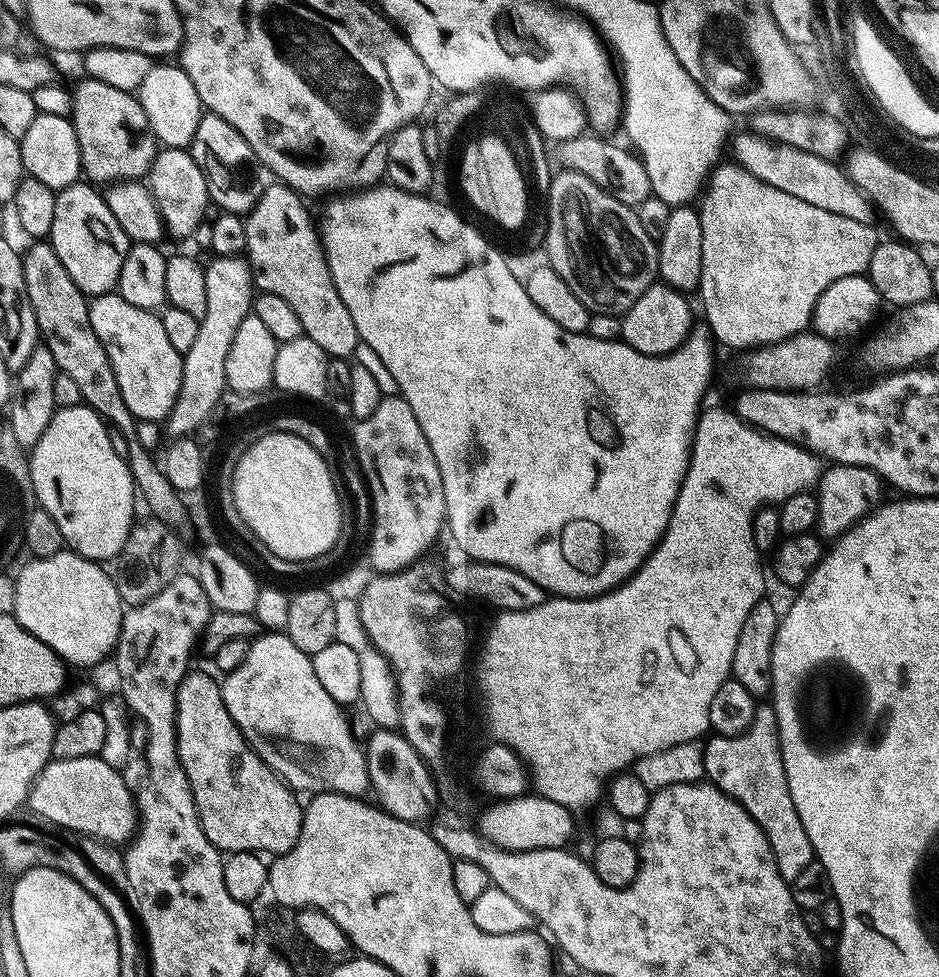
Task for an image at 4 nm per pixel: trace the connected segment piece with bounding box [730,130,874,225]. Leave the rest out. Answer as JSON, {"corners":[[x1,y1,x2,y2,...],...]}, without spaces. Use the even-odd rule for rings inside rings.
{"corners":[[748,130,740,133,737,131,731,137,730,150,731,148,731,159,766,186,794,194,794,198,802,198,802,202,810,202,810,206,818,206,818,210,830,210,830,214,842,214,842,218,854,218,854,222,867,225,873,223,873,201,867,192,850,179,841,165,840,168,836,165,835,159,827,160,789,144,777,144,775,140,757,136]]}

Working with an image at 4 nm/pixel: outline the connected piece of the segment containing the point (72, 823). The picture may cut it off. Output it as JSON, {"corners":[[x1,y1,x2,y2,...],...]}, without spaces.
{"corners":[[100,756,73,760,53,759,40,771,40,777,32,785,26,804,29,809,32,807,34,815,60,828,69,828,72,832,93,836,108,844,124,846,136,835,138,809,134,792,128,789,122,777,119,771,108,766]]}

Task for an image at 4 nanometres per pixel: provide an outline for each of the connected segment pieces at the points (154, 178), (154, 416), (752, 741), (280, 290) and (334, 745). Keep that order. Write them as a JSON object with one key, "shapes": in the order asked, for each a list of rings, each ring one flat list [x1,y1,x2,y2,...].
{"shapes":[[[161,147,156,153,152,169,148,171,146,183,151,188,152,197,155,198,160,216,164,219,167,235,195,237,198,226,205,223,204,211,210,208,210,199,204,171,191,151]],[[119,294,95,297,89,303,90,323,114,368,122,399,137,421,167,421,182,386,182,353,174,350,155,311,126,302]],[[764,702,759,705,752,719,750,727,737,736,711,737,712,741,705,743,704,747,704,775,711,783,717,784,723,792,735,798,746,812,762,826,762,834,770,842,770,850,776,859,778,874,787,881,794,877,814,859,810,846,810,838,806,838,806,826,802,826,802,818,798,818,798,810,794,810,794,798,790,798,790,786,786,786,786,766,782,766,782,746,778,738,778,714,774,714,771,703]],[[272,182,265,187,257,204,244,216,246,226,246,259,252,268,253,285,260,292,278,294,290,302,298,322,302,322,304,335,308,336,330,358,348,358,361,343,346,310,346,302,334,286,328,259,320,244,317,221,308,213,305,197,287,184]],[[265,631,255,637,248,645,242,666,223,677,220,689,222,702,226,702,230,718,234,718,248,745,289,788,300,794,337,792,358,797,363,797,369,791,368,757,361,741,359,744,352,737,348,720,340,713,343,712,341,705,336,704,334,698,330,698,330,694,326,694,325,688,318,683,311,656,298,650,298,646,294,646,292,639,283,631]]]}

